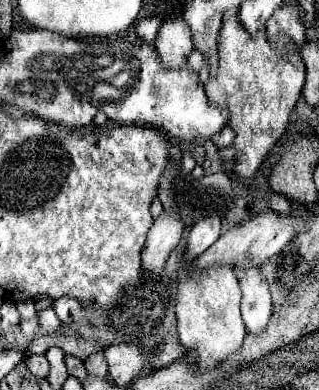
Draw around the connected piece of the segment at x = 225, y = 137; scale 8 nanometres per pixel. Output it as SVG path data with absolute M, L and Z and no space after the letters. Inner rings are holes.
M225 127L219 135L215 135L215 137L211 137L211 141L221 149L221 147L229 147L231 143L233 143L233 139L235 139L235 133L233 133L233 129L231 127Z

